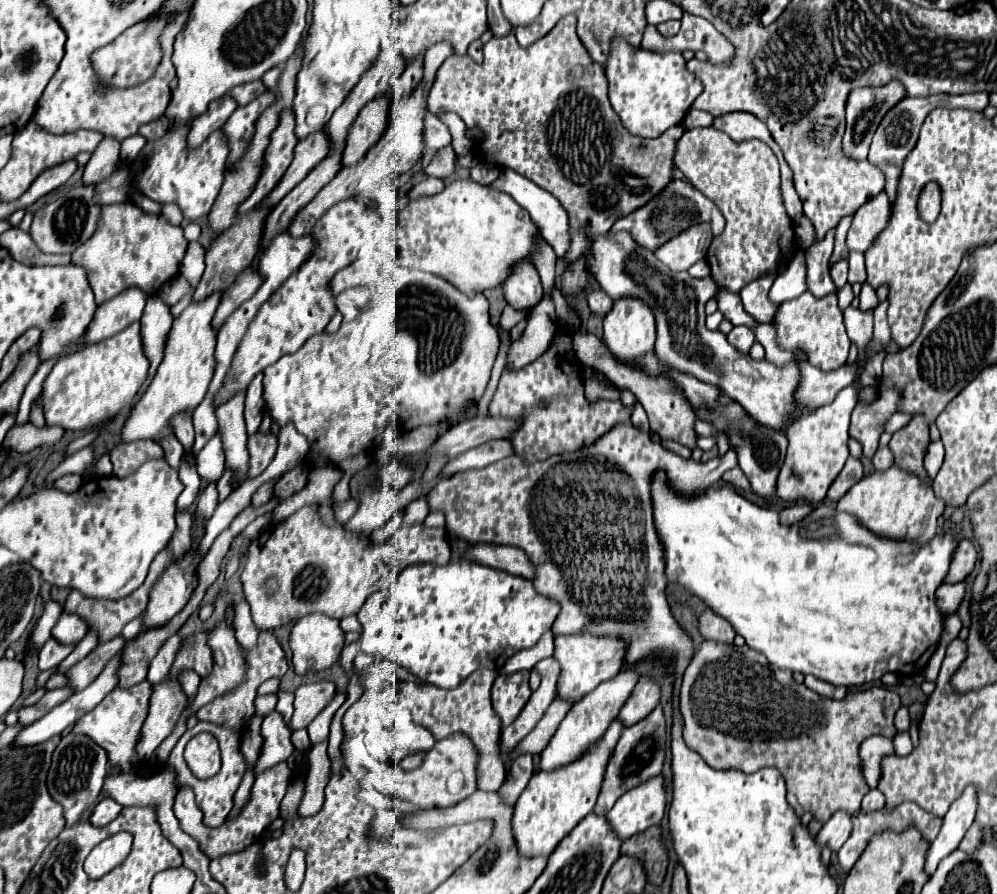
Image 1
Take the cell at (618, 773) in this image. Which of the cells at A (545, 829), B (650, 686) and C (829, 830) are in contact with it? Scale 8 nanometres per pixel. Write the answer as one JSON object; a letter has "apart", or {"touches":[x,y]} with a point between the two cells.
{"A":{"touches":[606,768]},"B":{"touches":[643,717]},"C":"apart"}

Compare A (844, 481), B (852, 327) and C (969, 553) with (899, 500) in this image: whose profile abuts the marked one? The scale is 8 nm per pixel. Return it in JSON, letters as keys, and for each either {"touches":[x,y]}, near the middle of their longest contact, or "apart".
{"A":{"touches":[850,488]},"B":"apart","C":"apart"}

